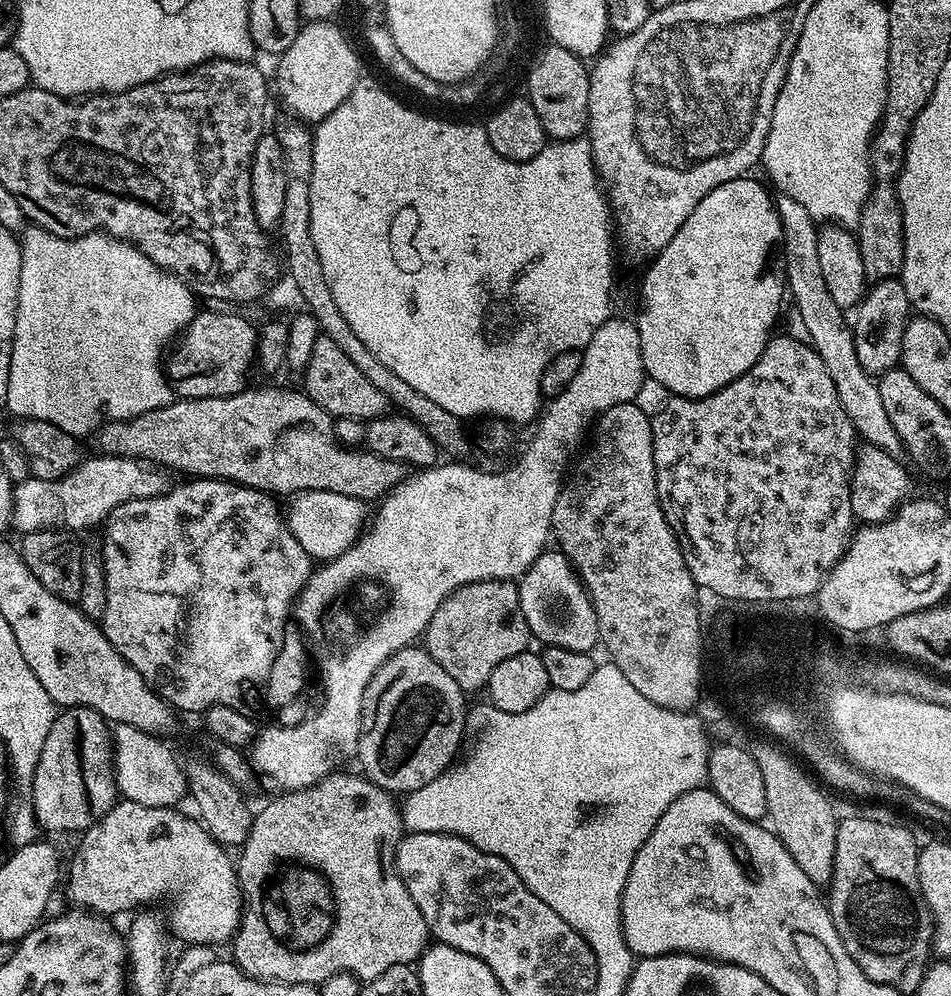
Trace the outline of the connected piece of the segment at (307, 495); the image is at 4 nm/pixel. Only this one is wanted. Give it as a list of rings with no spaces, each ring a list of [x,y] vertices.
[[[326,490],[295,493],[287,504],[288,528],[294,534],[294,538],[302,542],[302,550],[306,550],[306,554],[316,562],[338,558],[347,548],[355,544],[365,531],[366,521],[370,516],[370,512],[364,509],[367,508],[365,501],[359,500],[356,496],[334,494]]]

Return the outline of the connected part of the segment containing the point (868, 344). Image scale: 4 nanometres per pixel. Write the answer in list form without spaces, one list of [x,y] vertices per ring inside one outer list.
[[[899,279],[877,280],[865,291],[864,299],[854,309],[856,317],[853,315],[850,323],[858,366],[862,366],[869,376],[879,378],[883,372],[900,364],[902,334],[912,311],[912,303],[906,298],[906,288]]]

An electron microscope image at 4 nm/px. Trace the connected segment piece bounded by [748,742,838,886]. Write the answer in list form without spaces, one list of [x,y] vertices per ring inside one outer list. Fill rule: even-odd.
[[[756,742],[753,745],[750,744],[748,748],[751,757],[755,759],[758,779],[763,782],[765,813],[769,821],[772,820],[771,829],[787,847],[787,852],[791,854],[791,857],[798,863],[798,868],[806,874],[813,885],[827,885],[832,878],[834,850],[837,849],[838,816],[835,816],[834,810],[823,792],[808,778],[809,773],[804,768],[803,771],[791,755],[786,756],[781,747],[774,746],[766,742]]]

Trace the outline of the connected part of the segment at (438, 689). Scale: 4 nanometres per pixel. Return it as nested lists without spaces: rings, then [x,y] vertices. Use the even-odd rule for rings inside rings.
[[[409,646],[395,652],[374,674],[374,678],[370,678],[370,682],[364,691],[360,737],[356,743],[354,753],[355,759],[360,759],[359,771],[367,776],[370,782],[374,782],[379,788],[385,788],[387,792],[393,794],[407,794],[414,790],[422,790],[422,786],[434,782],[434,778],[438,778],[443,772],[453,767],[454,761],[457,759],[457,757],[455,758],[456,751],[459,750],[460,743],[464,740],[464,720],[466,724],[464,700],[466,700],[466,693],[458,686],[458,682],[454,682],[454,678],[450,678],[450,674],[446,674],[446,670],[442,670],[442,666],[438,666],[438,662],[434,662],[434,658],[428,653],[427,648],[423,646]]]

